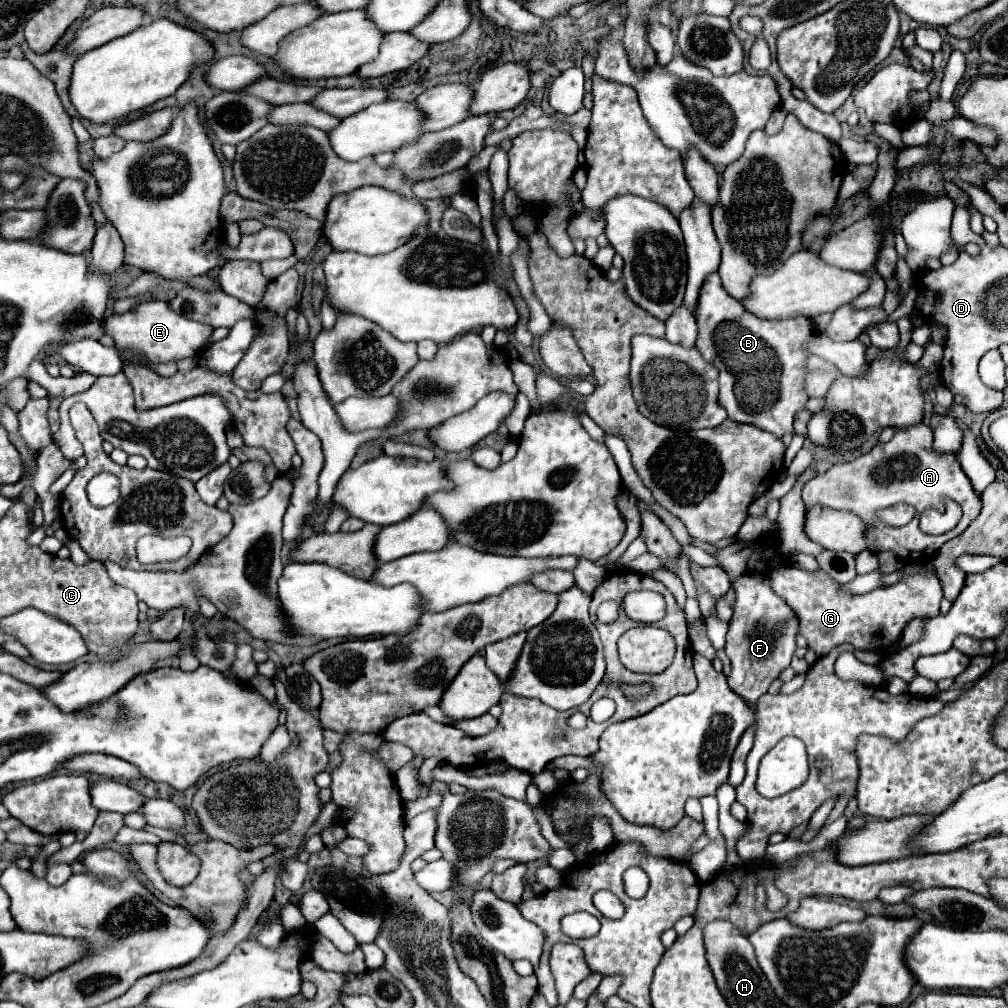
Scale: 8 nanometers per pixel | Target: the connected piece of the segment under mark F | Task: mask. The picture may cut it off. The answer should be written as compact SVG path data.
M742 575L732 587L736 591L736 605L726 635L726 655L732 663L728 685L748 705L756 705L758 697L768 691L780 671L790 665L796 649L796 617L788 605L772 593L770 579L764 575Z

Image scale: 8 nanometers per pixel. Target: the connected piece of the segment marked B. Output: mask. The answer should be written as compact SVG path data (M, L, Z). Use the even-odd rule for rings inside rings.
M710 273L710 277L704 279L694 315L698 325L696 349L722 373L718 377L720 405L726 409L728 417L736 423L756 425L776 437L792 433L794 413L802 411L808 401L802 389L808 355L800 345L816 333L812 325L808 325L810 319L758 319L744 311L740 301L724 293L718 273Z

